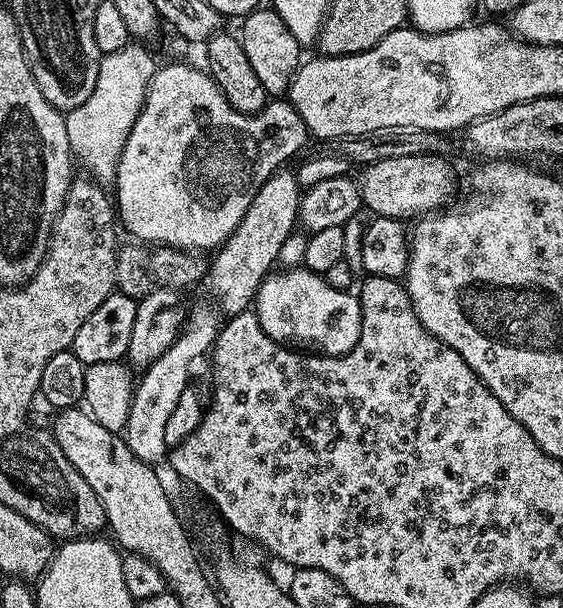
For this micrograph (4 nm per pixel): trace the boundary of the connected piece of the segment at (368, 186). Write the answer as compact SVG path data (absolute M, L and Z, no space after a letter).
M432 153L379 159L375 163L364 166L360 173L362 206L366 210L370 209L370 214L379 217L417 219L422 215L444 210L452 202L449 200L457 189L452 167L441 158L441 155Z

